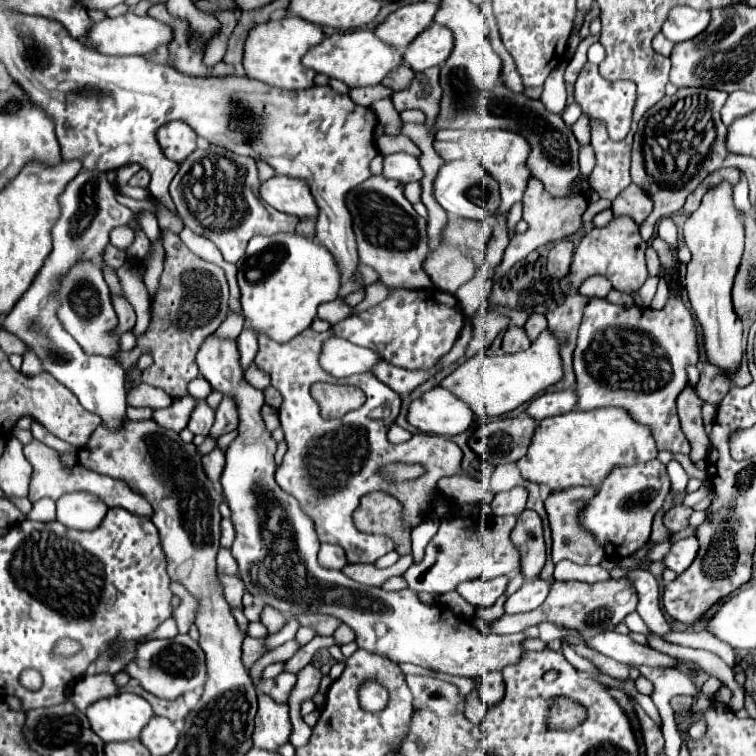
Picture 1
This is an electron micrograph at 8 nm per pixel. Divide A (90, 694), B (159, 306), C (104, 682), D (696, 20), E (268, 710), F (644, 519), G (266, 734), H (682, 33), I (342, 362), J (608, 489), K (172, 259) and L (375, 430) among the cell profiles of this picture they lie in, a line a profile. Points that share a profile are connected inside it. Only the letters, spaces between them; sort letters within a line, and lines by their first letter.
A C
B K
D H
E G
F J
I
L

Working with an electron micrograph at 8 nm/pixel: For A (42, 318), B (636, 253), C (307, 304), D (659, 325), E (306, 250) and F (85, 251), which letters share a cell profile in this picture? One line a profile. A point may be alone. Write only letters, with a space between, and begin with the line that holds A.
A F
B
C E
D

